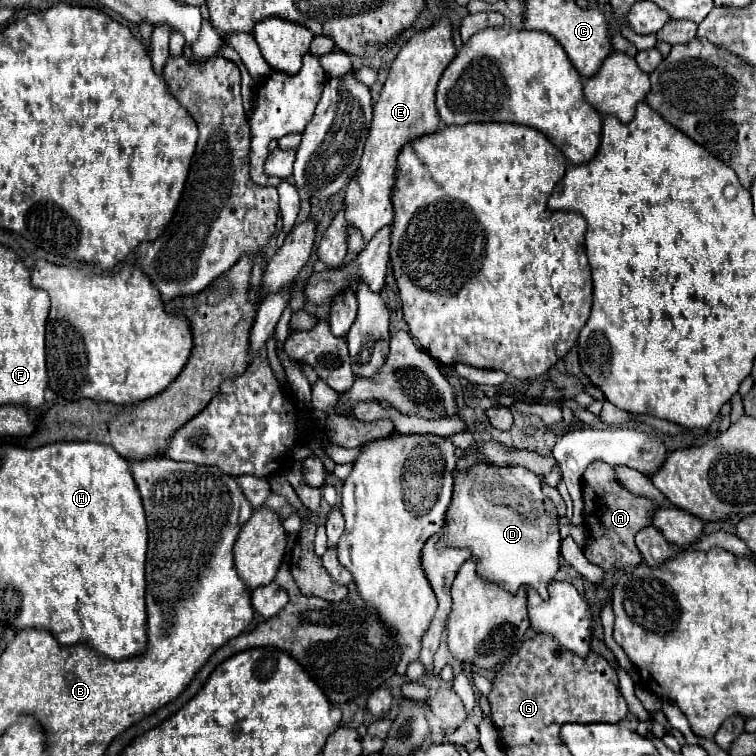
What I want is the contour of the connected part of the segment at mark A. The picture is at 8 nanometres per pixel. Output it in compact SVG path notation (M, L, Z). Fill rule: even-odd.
M595 460L587 466L583 474L583 496L585 496L585 524L589 530L589 542L585 548L585 556L601 566L607 568L635 568L641 564L641 552L635 546L635 534L651 524L651 514L657 506L643 498L635 496L625 490L617 480L609 464L603 460Z

